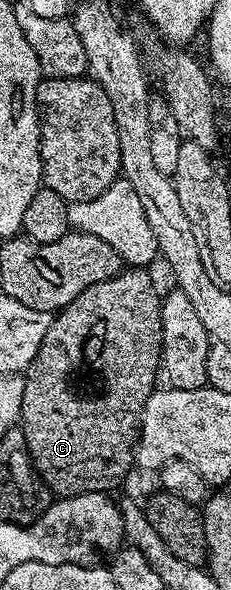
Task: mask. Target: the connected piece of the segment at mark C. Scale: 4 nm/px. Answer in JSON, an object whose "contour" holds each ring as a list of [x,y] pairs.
{"contour":[[[128,266],[108,280],[82,290],[82,294],[74,298],[74,302],[70,302],[55,313],[36,359],[32,361],[31,368],[27,369],[18,426],[24,431],[26,446],[36,473],[57,497],[81,496],[91,492],[111,493],[113,491],[111,488],[118,487],[127,478],[128,471],[133,471],[136,462],[136,441],[140,439],[140,416],[144,412],[150,394],[157,387],[156,375],[158,377],[161,375],[164,355],[164,327],[160,309],[162,292],[161,289],[156,289],[156,284],[152,281],[152,276],[148,271],[149,269],[144,266]]]}

